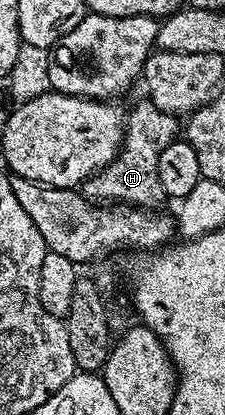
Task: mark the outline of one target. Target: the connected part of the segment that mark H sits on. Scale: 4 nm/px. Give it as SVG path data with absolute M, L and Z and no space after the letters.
M141 98L136 105L126 112L124 122L124 141L120 143L120 153L114 157L101 172L84 181L82 191L87 200L91 200L97 206L131 206L133 208L143 208L145 210L156 210L165 203L166 197L162 190L162 181L158 179L158 154L170 146L172 140L177 139L176 132L177 117L168 112L158 110L152 101L147 98Z

